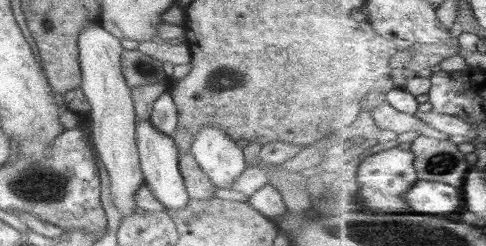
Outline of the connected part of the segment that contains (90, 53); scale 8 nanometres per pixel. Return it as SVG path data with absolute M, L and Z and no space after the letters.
M98 22L86 23L80 30L77 48L81 73L80 91L90 105L89 140L107 172L111 201L119 210L121 218L127 217L138 211L131 196L144 182L135 143L137 120L131 100L131 89L126 86L121 72L120 56L123 49L119 39L106 32Z

